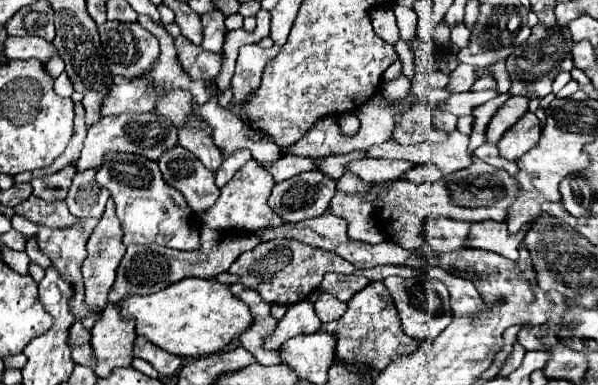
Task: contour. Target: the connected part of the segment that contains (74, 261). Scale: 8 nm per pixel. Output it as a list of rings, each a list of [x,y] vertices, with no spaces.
[[[80,219],[80,225],[66,227],[66,229],[46,229],[46,227],[40,227],[40,233],[38,233],[38,239],[36,239],[36,241],[38,241],[38,249],[40,249],[44,255],[50,257],[50,261],[52,261],[54,269],[60,273],[60,277],[66,279],[66,281],[72,285],[74,295],[70,297],[70,313],[72,313],[78,321],[82,321],[84,317],[88,317],[88,315],[92,315],[92,313],[102,315],[102,309],[94,311],[94,307],[88,307],[88,305],[84,303],[84,283],[82,283],[82,271],[80,271],[80,267],[82,267],[82,263],[84,263],[84,259],[86,259],[86,255],[88,255],[88,253],[86,253],[86,241],[88,241],[92,229],[96,227],[96,223],[98,223],[98,219]]]

